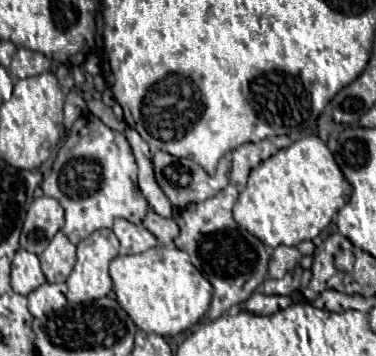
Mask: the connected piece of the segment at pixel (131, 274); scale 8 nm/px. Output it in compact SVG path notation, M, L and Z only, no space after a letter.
M154 246L142 254L116 256L110 264L116 300L134 324L158 336L176 336L206 314L212 300L212 284L176 246Z

